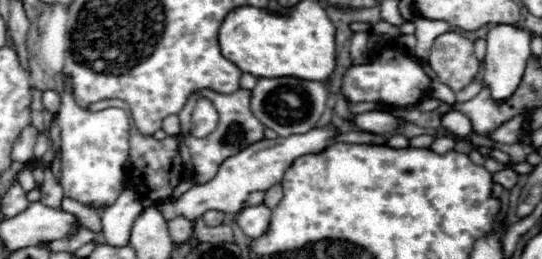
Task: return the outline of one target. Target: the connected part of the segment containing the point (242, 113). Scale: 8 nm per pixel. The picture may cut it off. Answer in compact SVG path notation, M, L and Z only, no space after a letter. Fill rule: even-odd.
M243 88L237 90L237 92L233 92L233 94L217 94L217 92L213 92L213 90L201 90L201 92L193 94L193 96L187 100L185 108L179 112L181 130L183 130L183 134L185 134L185 146L189 148L191 156L193 156L193 166L195 166L195 170L193 170L193 180L195 180L197 184L209 182L209 180L217 174L219 164L221 164L223 160L227 160L229 156L241 152L241 150L247 148L247 146L251 146L251 144L263 140L263 130L265 130L265 126L253 116L253 112L251 112L251 108L249 108L249 96L251 96L251 92L249 92L249 90L243 90ZM199 98L207 98L207 100L217 108L217 112L219 112L219 126L217 126L209 136L205 136L205 138L195 138L195 136L189 134L191 112L193 112L195 102L197 102Z

